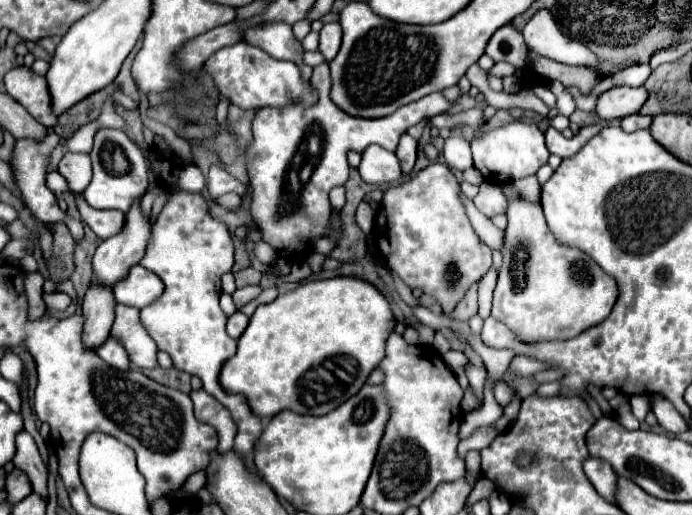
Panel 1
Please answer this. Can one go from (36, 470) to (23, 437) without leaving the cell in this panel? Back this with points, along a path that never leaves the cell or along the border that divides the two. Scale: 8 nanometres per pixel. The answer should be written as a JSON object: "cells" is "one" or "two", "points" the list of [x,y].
{"cells":"one","points":[[33,470]]}

